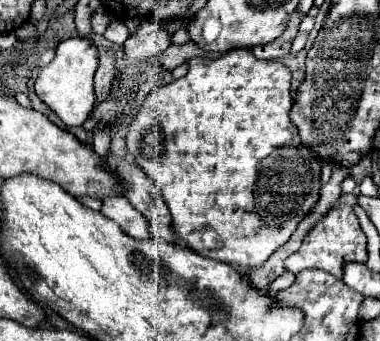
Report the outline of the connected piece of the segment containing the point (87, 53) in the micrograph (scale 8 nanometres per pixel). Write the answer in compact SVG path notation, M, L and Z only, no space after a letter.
M74 36L58 44L54 60L44 66L36 78L36 94L58 114L66 126L82 126L94 108L94 86L92 78L98 68L98 50L88 38Z

